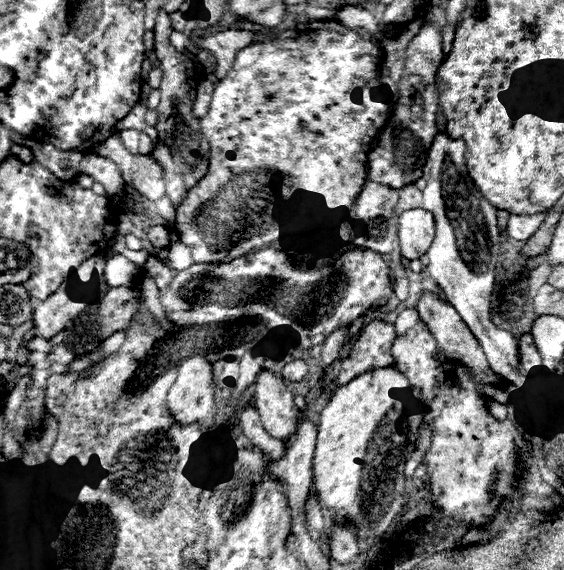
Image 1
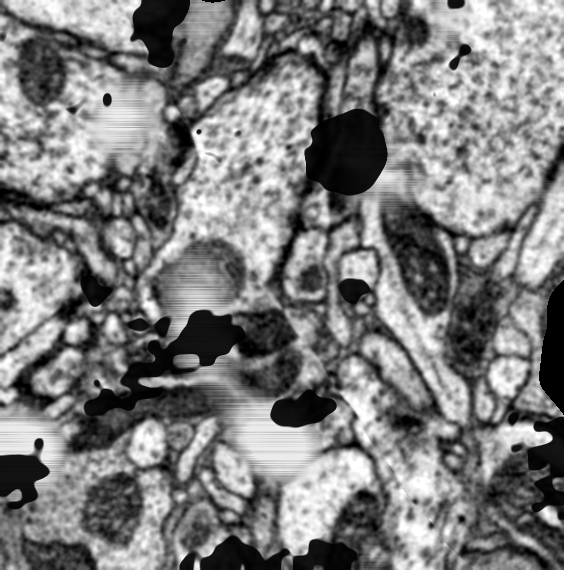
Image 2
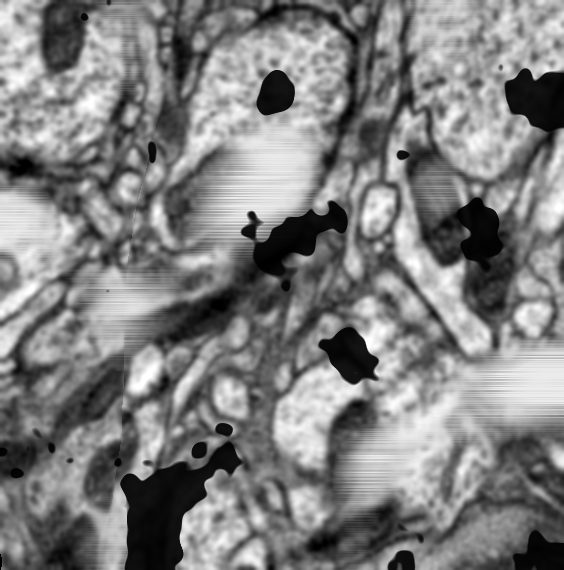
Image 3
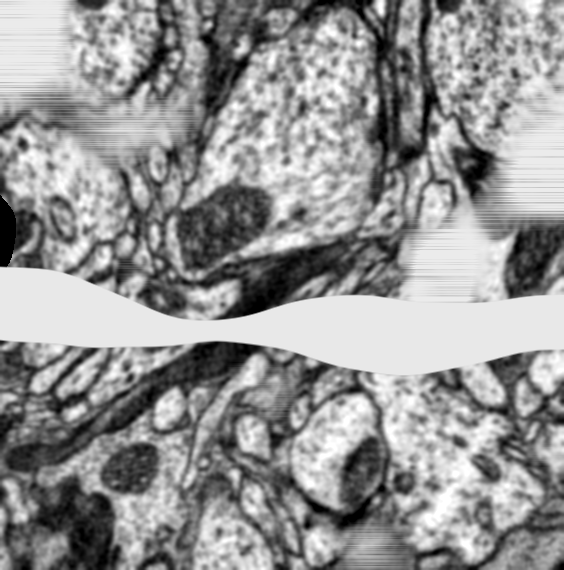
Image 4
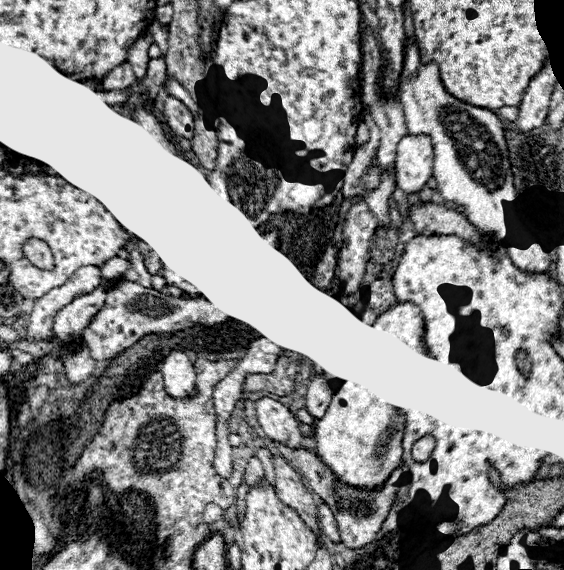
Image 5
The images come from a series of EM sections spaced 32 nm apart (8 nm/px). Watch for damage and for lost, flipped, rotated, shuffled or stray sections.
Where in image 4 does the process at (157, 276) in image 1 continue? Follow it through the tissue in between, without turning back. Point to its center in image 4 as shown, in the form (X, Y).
(144, 259)

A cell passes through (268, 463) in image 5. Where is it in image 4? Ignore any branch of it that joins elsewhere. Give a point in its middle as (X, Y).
(236, 475)

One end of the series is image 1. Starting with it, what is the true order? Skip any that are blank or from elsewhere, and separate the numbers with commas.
1, 2, 3, 4, 5

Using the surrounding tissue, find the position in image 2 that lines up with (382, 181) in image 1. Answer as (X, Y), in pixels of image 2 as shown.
(313, 229)

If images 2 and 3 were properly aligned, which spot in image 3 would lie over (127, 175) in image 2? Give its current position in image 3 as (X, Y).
(132, 127)

